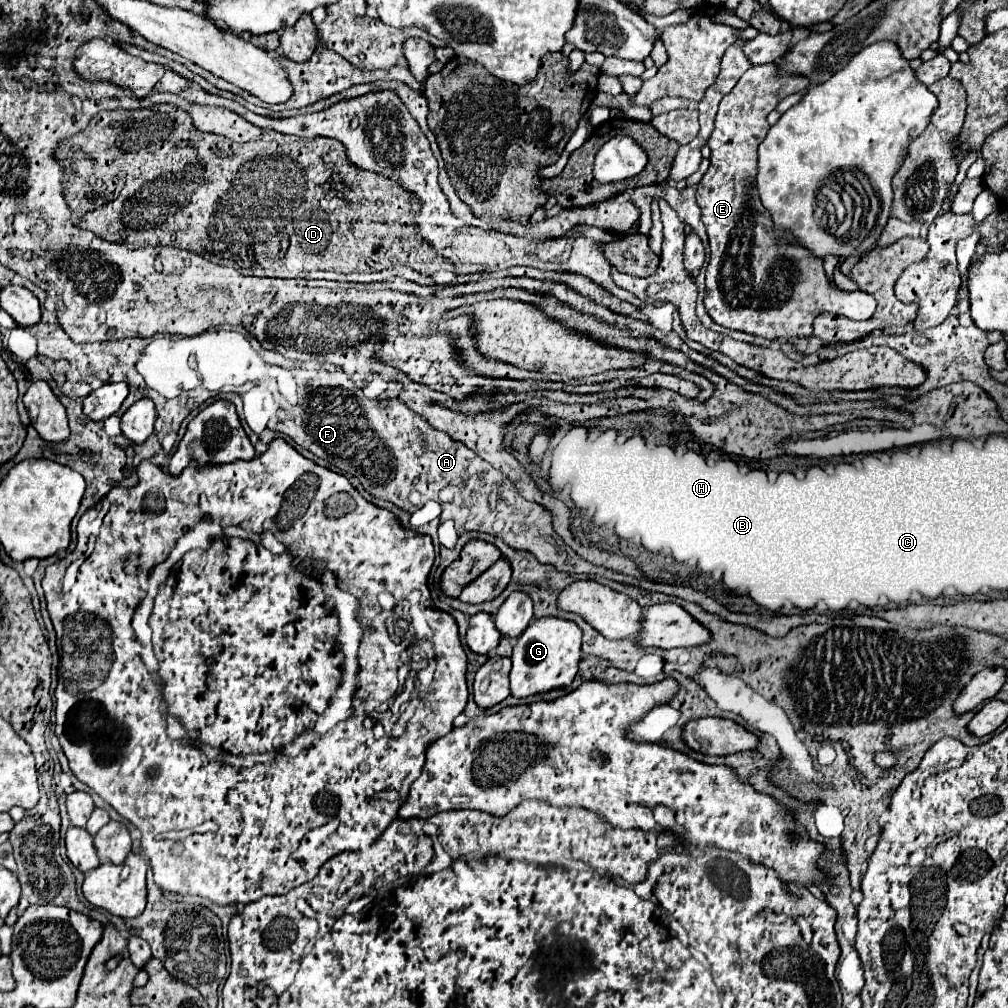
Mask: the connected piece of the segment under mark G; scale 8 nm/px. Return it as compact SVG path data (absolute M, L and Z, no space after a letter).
M540 617L532 619L528 629L518 637L512 653L510 671L510 691L514 697L528 697L534 693L544 693L554 687L566 687L574 681L578 673L578 663L582 645L582 629L568 619L560 617Z

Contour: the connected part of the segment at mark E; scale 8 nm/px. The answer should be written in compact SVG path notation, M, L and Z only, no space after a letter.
M776 63L754 65L740 77L736 89L724 95L716 115L716 127L708 139L712 149L710 167L696 189L696 199L702 209L702 221L708 229L710 239L710 261L706 265L706 297L704 305L708 315L730 329L740 329L746 333L762 335L766 339L812 335L812 321L822 311L836 315L846 315L850 319L868 319L876 309L876 300L862 291L842 291L834 281L828 281L824 265L806 247L792 239L786 231L780 231L772 223L772 215L762 205L756 189L756 167L758 167L758 145L764 141L770 125L766 115L788 95L802 93L808 87L808 77L804 75L780 75Z

